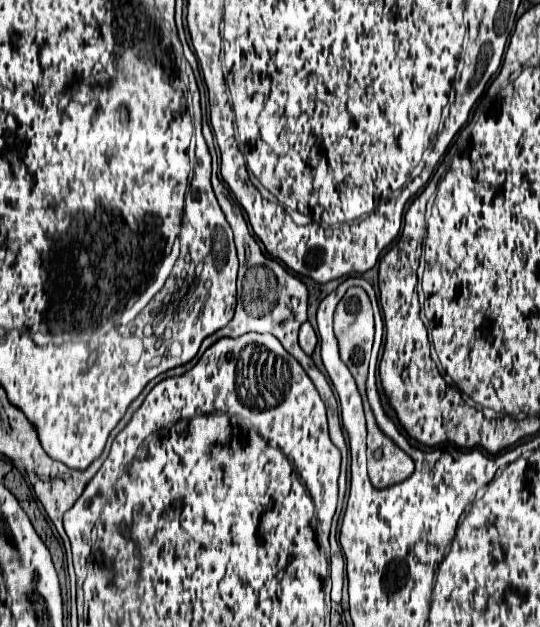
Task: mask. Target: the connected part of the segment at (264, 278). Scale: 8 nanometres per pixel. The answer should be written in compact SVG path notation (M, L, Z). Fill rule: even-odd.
M217 173L213 175L213 190L217 199L219 199L219 205L221 209L225 211L225 217L235 233L235 245L237 245L237 253L239 253L239 277L237 277L237 287L239 287L240 294L237 290L237 305L236 309L244 309L245 311L239 311L235 315L233 321L241 321L241 325L229 325L229 331L231 331L231 337L237 337L237 335L243 335L247 331L257 331L257 333L273 333L281 345L295 357L299 359L299 363L303 365L303 369L307 371L307 375L311 377L311 381L315 383L321 399L325 401L327 405L327 417L329 417L329 435L331 435L331 441L339 447L342 455L341 471L338 479L338 504L335 515L332 520L331 531L329 535L330 543L330 578L332 581L331 599L335 603L341 603L342 589L343 589L343 575L345 575L345 559L342 553L341 546L336 537L337 520L339 520L344 507L345 493L347 488L347 467L349 461L349 447L345 443L345 437L343 437L343 429L341 429L341 421L339 421L339 407L337 407L337 401L335 401L335 395L325 379L325 375L315 367L315 363L311 361L309 355L303 353L303 349L299 347L297 343L297 333L299 333L299 327L307 321L307 299L309 299L309 291L307 291L307 285L293 273L289 273L277 259L271 259L271 257L265 257L261 247L259 247L259 241L253 237L253 233L249 231L249 225L245 221L245 215L243 215L243 209L241 205L237 203L237 199L233 197L231 189L217 177Z

